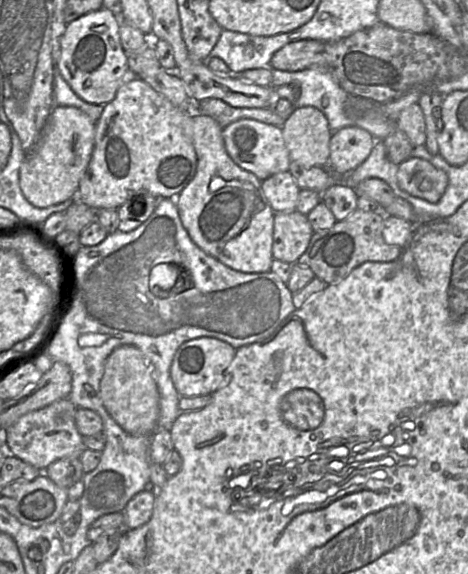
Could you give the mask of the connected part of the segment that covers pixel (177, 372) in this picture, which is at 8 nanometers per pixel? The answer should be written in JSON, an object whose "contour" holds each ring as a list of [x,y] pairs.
{"contour":[[[199,337],[183,343],[175,353],[170,375],[181,397],[212,395],[225,382],[228,368],[236,350],[228,342],[214,337]]]}

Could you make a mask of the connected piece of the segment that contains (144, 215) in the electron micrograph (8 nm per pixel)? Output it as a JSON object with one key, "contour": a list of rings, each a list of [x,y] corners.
{"contour":[[[139,190],[126,200],[118,209],[119,225],[117,230],[131,232],[145,222],[154,212],[161,198],[146,190]]]}

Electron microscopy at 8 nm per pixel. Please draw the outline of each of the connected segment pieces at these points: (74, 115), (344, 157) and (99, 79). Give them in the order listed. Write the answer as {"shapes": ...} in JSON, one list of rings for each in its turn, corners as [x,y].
{"shapes":[[[[54,106],[41,132],[41,135],[38,136],[38,139],[35,142],[34,146],[24,151],[25,159],[21,164],[20,171],[19,171],[20,189],[23,195],[25,196],[25,198],[33,206],[37,208],[47,208],[49,206],[56,205],[68,200],[78,191],[80,180],[85,174],[87,167],[89,165],[89,162],[91,160],[91,156],[94,149],[94,136],[95,136],[95,122],[93,122],[85,112],[73,106]]],[[[348,126],[332,132],[329,143],[329,170],[334,176],[344,176],[369,156],[374,137],[358,126]]],[[[101,8],[66,25],[56,68],[73,92],[85,102],[97,105],[111,102],[119,87],[131,76],[120,41],[120,23],[119,16]]]]}

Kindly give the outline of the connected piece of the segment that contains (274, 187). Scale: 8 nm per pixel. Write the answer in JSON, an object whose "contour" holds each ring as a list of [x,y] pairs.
{"contour":[[[289,171],[274,174],[262,181],[262,191],[275,213],[295,211],[300,190]]]}

